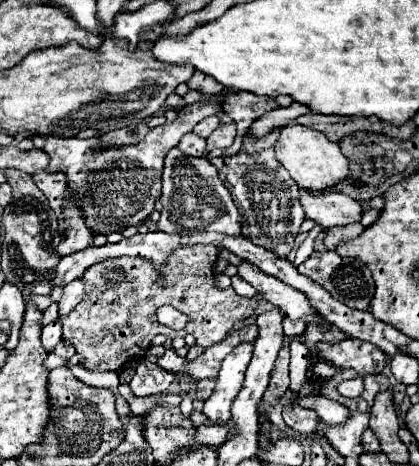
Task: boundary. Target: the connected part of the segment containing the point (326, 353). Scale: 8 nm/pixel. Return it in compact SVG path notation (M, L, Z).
M345 339L345 341L335 343L335 345L321 343L321 345L317 345L317 351L319 351L317 357L321 361L331 361L341 369L355 369L357 371L358 377L355 379L354 388L339 392L349 398L362 394L363 375L381 373L385 367L383 351L367 341L361 341L361 339Z

